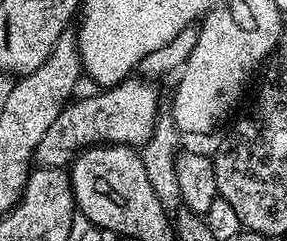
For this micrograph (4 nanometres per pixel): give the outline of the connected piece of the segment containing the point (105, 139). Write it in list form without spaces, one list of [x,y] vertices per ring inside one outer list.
[[[129,75],[116,85],[109,85],[96,91],[100,93],[94,94],[93,97],[84,97],[81,101],[76,99],[65,105],[58,119],[50,123],[46,135],[42,135],[42,143],[38,143],[36,148],[35,160],[43,168],[58,169],[69,164],[68,149],[83,151],[101,143],[144,146],[150,139],[162,110],[156,81],[136,76]]]

